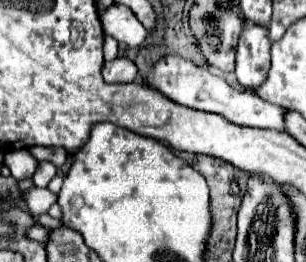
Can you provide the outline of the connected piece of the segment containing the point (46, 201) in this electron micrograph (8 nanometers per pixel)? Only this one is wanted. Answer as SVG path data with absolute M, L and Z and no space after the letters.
M30 188L30 192L26 192L22 198L26 198L26 204L32 216L48 214L50 206L58 200L58 196L48 188Z

